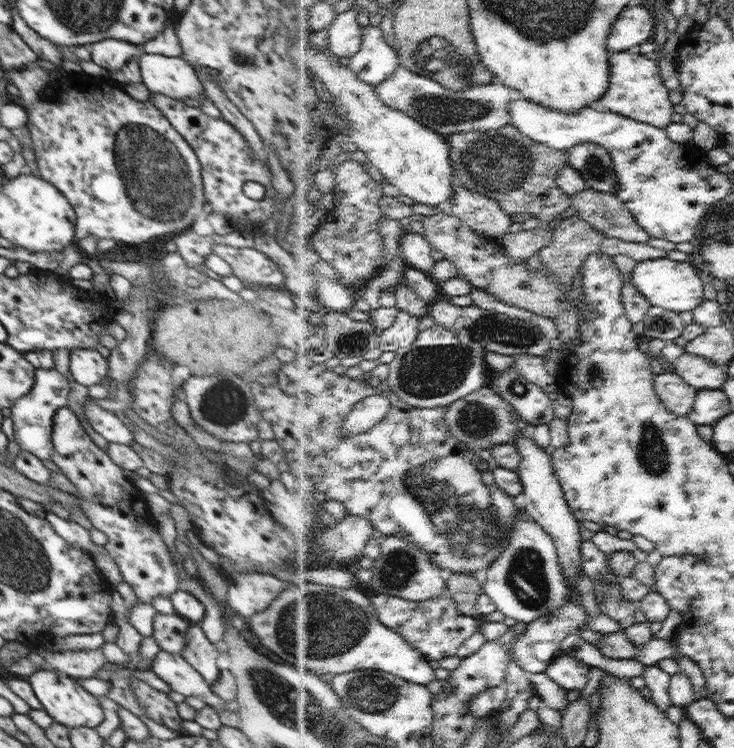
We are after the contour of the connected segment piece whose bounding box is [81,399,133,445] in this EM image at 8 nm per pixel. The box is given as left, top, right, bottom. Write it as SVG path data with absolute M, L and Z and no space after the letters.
M93 399L86 401L82 422L88 422L100 436L109 443L118 442L129 445L133 441L131 432L112 411L104 410Z

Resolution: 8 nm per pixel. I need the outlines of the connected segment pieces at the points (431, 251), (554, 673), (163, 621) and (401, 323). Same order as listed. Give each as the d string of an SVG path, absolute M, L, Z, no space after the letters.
M405 231L400 242L405 250L404 256L407 259L407 264L431 275L431 272L436 269L439 260L436 257L436 249L427 239L427 236Z
M564 654L555 660L555 663L550 665L550 668L545 672L564 690L584 690L590 682L590 670L584 660Z
M160 614L154 617L152 636L159 642L162 651L178 654L185 647L188 621L177 614Z
M401 310L392 328L380 331L380 347L385 351L397 352L402 347L412 346L420 333L420 316L414 316L407 310Z

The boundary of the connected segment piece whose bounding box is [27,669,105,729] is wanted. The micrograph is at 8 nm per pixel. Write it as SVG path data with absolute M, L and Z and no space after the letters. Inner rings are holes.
M38 669L36 673L27 678L27 681L32 685L34 694L43 704L43 708L56 723L63 724L70 729L77 726L95 728L104 720L105 714L97 697L84 690L84 687L80 686L74 678Z

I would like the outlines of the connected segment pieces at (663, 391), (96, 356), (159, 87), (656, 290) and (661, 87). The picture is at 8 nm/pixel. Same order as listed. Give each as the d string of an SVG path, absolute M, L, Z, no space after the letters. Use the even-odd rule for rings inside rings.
M672 370L658 374L655 386L673 413L686 416L694 410L699 390L688 384L678 372Z
M75 348L70 353L69 372L76 382L94 386L108 375L108 361L96 349Z
M144 53L138 60L143 83L150 93L202 102L207 94L195 68L181 57Z
M656 258L639 262L635 266L631 278L638 288L648 297L653 305L662 305L668 310L684 312L695 311L706 300L704 299L704 280L699 268L690 264L690 260L678 262L670 258Z
M624 52L611 56L612 78L607 95L601 101L618 114L627 115L629 118L648 122L654 126L668 129L674 120L676 106L670 98L670 88L664 84L660 64L654 60L652 55L632 54Z

